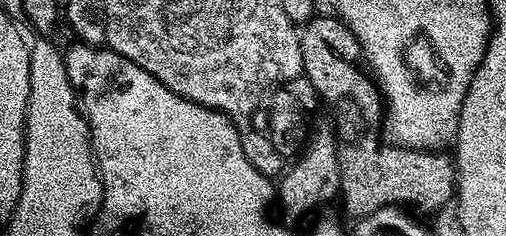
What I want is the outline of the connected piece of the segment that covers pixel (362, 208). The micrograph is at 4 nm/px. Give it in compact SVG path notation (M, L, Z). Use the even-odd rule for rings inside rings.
M313 16L309 22L303 23L299 27L300 47L302 48L302 71L303 77L308 78L310 84L316 89L316 98L320 102L324 101L326 105L332 109L332 122L334 133L336 136L336 155L338 156L338 168L340 169L340 192L339 197L344 198L344 210L352 217L352 220L359 220L370 216L370 212L378 212L378 208L386 208L387 206L398 206L401 208L411 208L416 210L429 210L435 212L449 205L453 201L456 193L456 167L451 157L447 158L447 153L437 152L434 150L405 150L403 148L395 148L396 150L380 150L380 130L382 134L382 123L386 118L386 107L382 101L382 95L379 86L370 77L369 71L365 69L364 53L358 44L358 40L354 36L354 32L350 32L350 28L345 22L341 22L339 17L320 18L321 16Z

